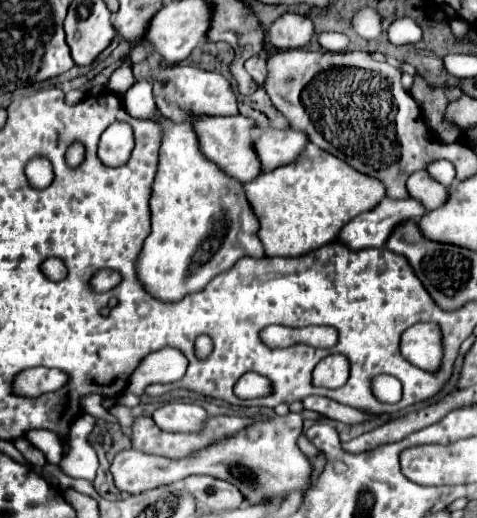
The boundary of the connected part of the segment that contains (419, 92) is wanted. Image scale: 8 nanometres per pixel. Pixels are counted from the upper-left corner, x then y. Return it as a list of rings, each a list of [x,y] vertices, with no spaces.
[[[416,75],[414,83],[410,87],[410,95],[420,105],[422,113],[428,121],[428,127],[438,135],[438,139],[442,143],[456,143],[458,137],[460,137],[460,131],[444,121],[444,109],[446,107],[442,105],[444,97],[448,97],[448,99],[458,97],[458,95],[454,95],[454,87],[446,87],[446,89],[430,87],[430,85],[426,85],[426,81],[422,81]]]

